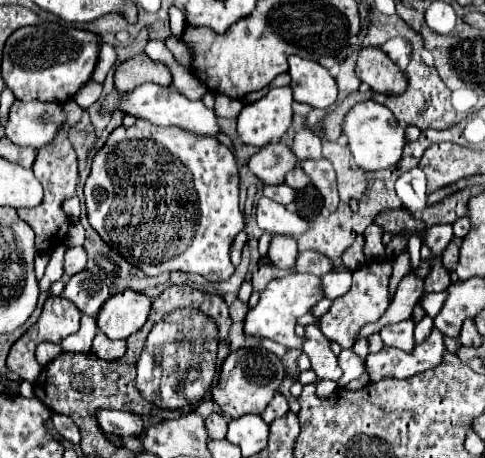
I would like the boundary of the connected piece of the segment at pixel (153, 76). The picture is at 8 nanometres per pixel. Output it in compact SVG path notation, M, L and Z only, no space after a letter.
M137 54L115 68L115 88L119 92L131 92L145 82L169 86L171 80L169 68L163 62L151 60L147 54Z

